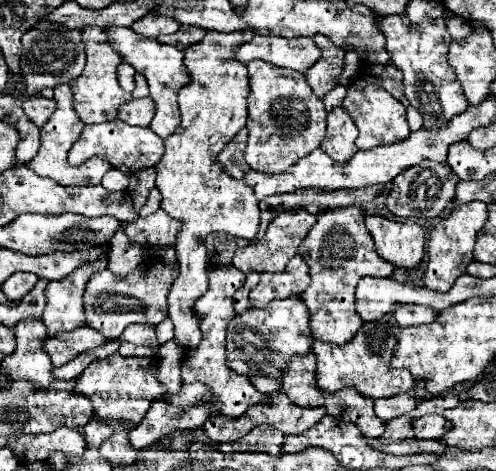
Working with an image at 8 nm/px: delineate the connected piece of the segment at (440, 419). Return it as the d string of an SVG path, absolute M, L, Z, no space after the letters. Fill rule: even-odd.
M426 414L426 416L420 416L412 422L414 426L414 432L416 432L416 438L436 438L440 440L442 434L448 430L450 422L444 418L444 416L438 416L438 414Z

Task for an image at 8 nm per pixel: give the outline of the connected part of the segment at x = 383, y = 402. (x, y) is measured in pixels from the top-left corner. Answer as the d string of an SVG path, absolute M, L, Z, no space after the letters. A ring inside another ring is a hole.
M414 380L414 388L412 392L408 394L398 394L398 396L392 396L392 398L380 398L374 402L374 410L376 410L376 416L378 418L384 418L384 422L396 418L396 416L402 416L402 414L408 414L416 408L416 398L424 396L424 382L420 380Z

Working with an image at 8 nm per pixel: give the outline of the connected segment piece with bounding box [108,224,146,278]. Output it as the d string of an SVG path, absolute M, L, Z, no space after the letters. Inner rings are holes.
M122 224L120 230L116 230L118 234L110 240L110 260L108 260L108 270L112 270L116 276L124 278L126 274L130 274L136 266L142 264L146 252L142 246L136 246L134 242L128 242L128 238L124 238L122 232Z

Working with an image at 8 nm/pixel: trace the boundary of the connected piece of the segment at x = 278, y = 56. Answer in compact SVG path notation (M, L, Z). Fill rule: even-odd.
M254 36L250 42L238 46L236 60L242 64L254 58L272 62L274 66L304 72L320 58L320 50L306 36L280 38L280 36Z

